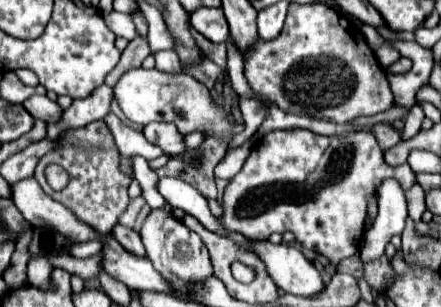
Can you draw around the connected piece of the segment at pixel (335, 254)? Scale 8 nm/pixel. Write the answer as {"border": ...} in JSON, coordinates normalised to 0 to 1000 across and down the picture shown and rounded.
{"border":[[[692,417],[619,423],[569,482],[569,502],[556,521],[546,560],[510,606],[501,658],[506,704],[497,704],[497,723],[519,756],[528,749],[542,762],[569,762],[574,782],[605,782],[619,756],[642,762],[660,749],[692,808],[746,840],[741,886],[760,886],[769,847],[814,814],[832,717],[832,638],[850,632],[855,606],[873,580],[900,580],[914,619],[932,619],[946,599],[946,567],[927,534],[891,547],[873,528],[868,489],[859,489],[850,443],[837,430],[728,443]]]}

